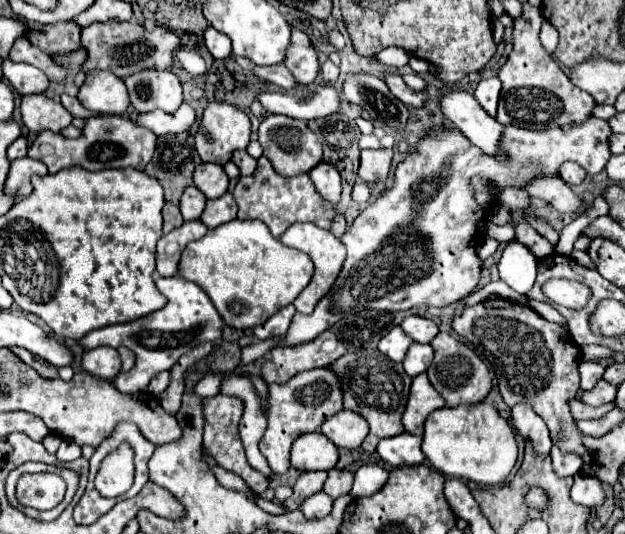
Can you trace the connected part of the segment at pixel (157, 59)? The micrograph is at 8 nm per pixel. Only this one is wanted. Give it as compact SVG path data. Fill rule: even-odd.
M109 21L93 23L81 29L81 45L87 49L87 59L81 65L81 73L101 69L111 71L119 79L125 79L143 69L171 69L175 63L175 51L181 47L181 39L163 25L155 25L153 31L147 31L143 25L135 25L131 21Z

